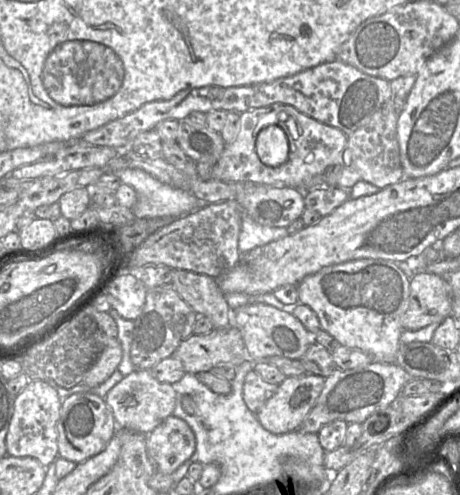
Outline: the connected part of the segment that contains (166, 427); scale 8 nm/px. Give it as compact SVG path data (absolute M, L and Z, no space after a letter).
M167 417L151 433L146 434L148 457L157 472L172 475L191 458L196 449L192 429L182 419Z

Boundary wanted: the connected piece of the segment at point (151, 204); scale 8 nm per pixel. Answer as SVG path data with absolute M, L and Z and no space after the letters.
M137 168L112 171L122 183L136 191L136 202L131 210L136 219L181 217L208 204L190 191L174 188Z

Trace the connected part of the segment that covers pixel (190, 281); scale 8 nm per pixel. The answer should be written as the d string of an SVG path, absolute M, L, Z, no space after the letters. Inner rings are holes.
M173 269L171 286L198 315L208 317L215 329L234 325L232 310L215 278L188 270Z

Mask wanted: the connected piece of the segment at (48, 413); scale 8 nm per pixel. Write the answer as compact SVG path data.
M42 380L29 381L16 396L14 413L6 435L7 455L31 457L48 467L59 456L57 423L60 419L62 399L57 391Z

